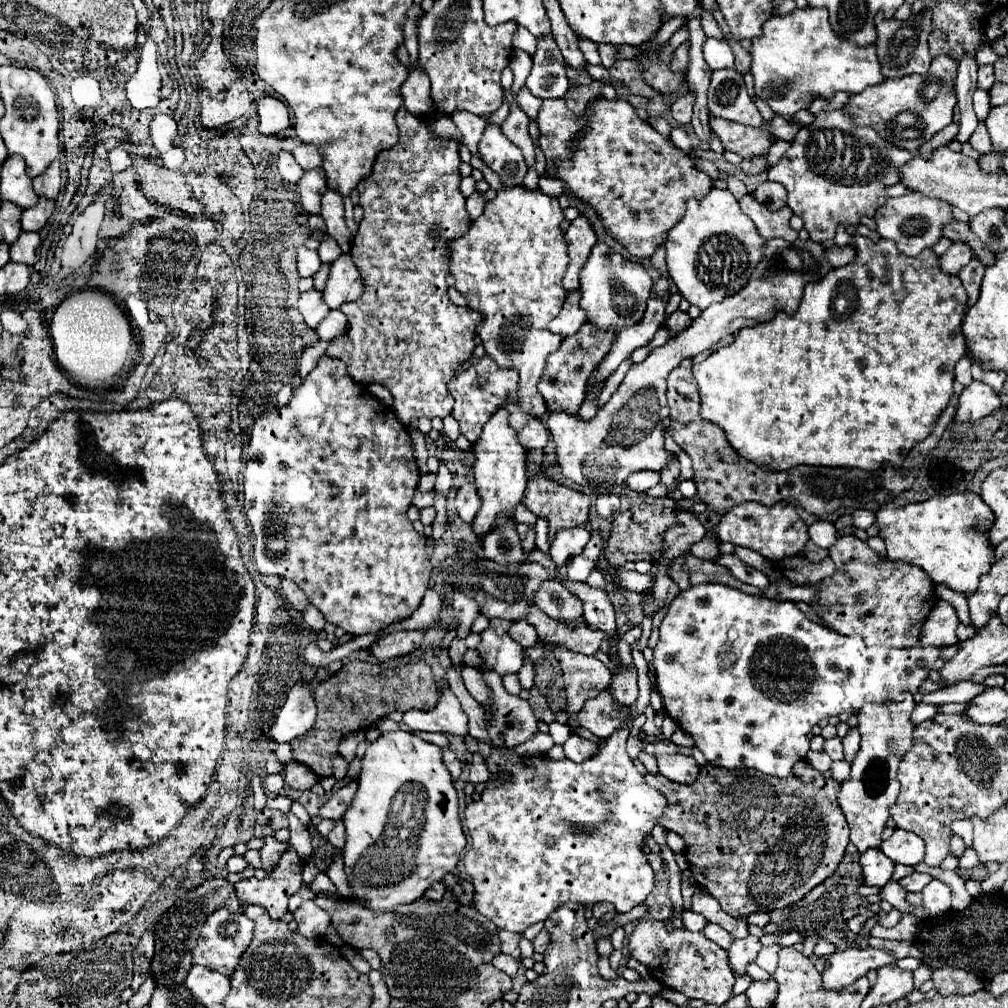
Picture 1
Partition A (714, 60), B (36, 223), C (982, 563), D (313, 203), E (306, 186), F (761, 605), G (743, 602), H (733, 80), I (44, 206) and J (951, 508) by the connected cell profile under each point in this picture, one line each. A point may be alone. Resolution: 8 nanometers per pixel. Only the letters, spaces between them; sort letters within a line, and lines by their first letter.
A
B I
C J
D E
F G
H

